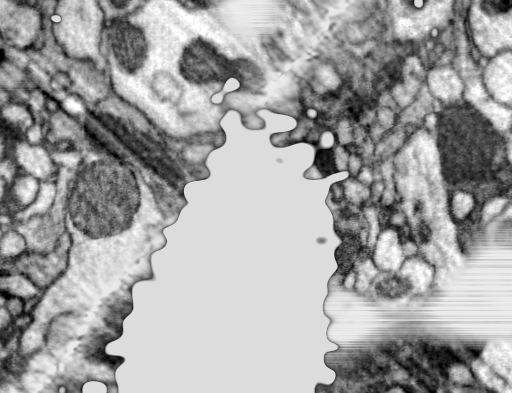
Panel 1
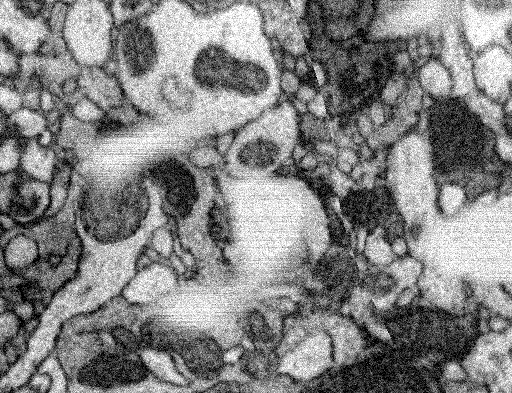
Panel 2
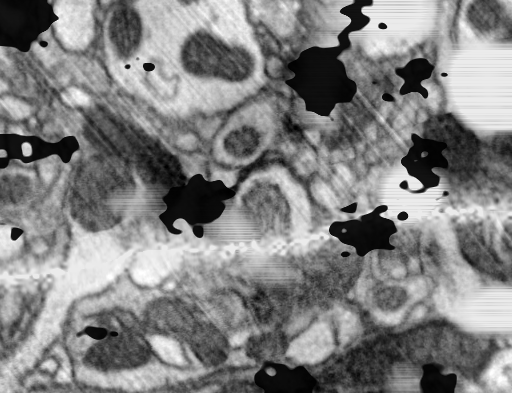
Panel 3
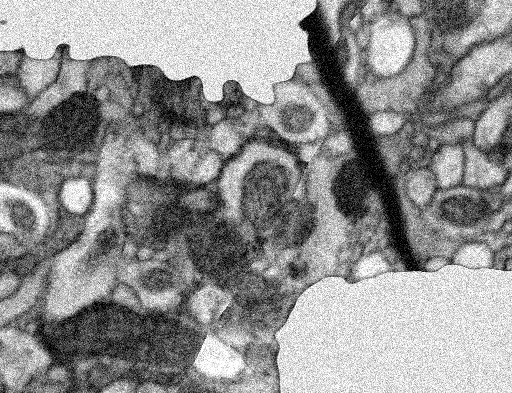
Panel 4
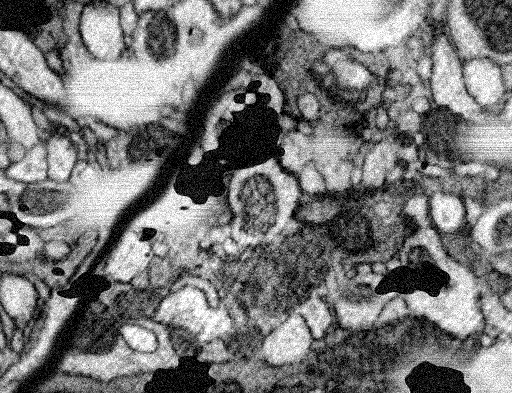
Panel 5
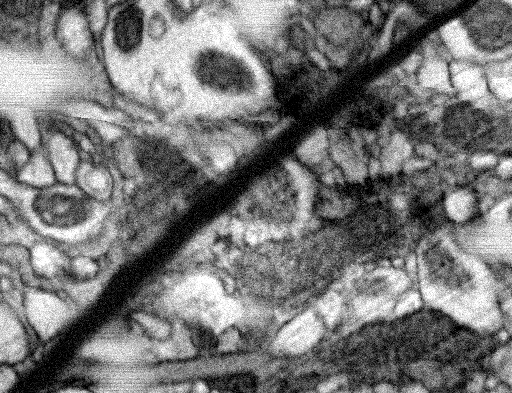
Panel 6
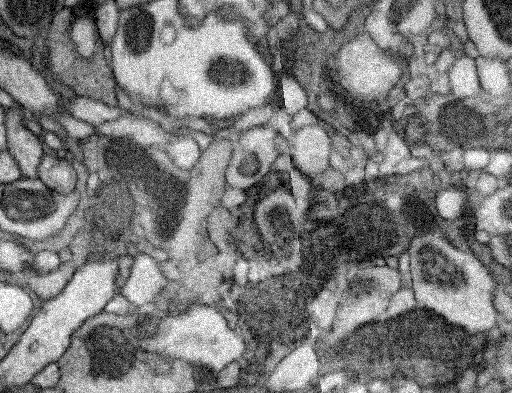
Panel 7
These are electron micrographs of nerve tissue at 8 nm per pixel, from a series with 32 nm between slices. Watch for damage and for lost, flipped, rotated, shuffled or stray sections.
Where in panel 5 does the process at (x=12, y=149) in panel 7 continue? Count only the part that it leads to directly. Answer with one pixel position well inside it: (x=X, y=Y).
(x=62, y=155)

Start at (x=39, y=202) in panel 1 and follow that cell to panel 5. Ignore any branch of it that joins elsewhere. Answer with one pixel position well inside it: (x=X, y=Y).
(x=87, y=176)

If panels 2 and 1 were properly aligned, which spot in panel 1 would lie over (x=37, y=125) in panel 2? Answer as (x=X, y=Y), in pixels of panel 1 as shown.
(x=27, y=119)

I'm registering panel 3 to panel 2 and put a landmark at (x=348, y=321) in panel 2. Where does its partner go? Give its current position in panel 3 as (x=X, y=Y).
(x=354, y=305)

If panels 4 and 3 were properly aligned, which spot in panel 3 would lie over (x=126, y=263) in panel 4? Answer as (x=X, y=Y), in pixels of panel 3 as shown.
(x=416, y=282)

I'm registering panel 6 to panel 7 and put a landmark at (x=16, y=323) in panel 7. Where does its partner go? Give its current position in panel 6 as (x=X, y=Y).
(x=54, y=331)

